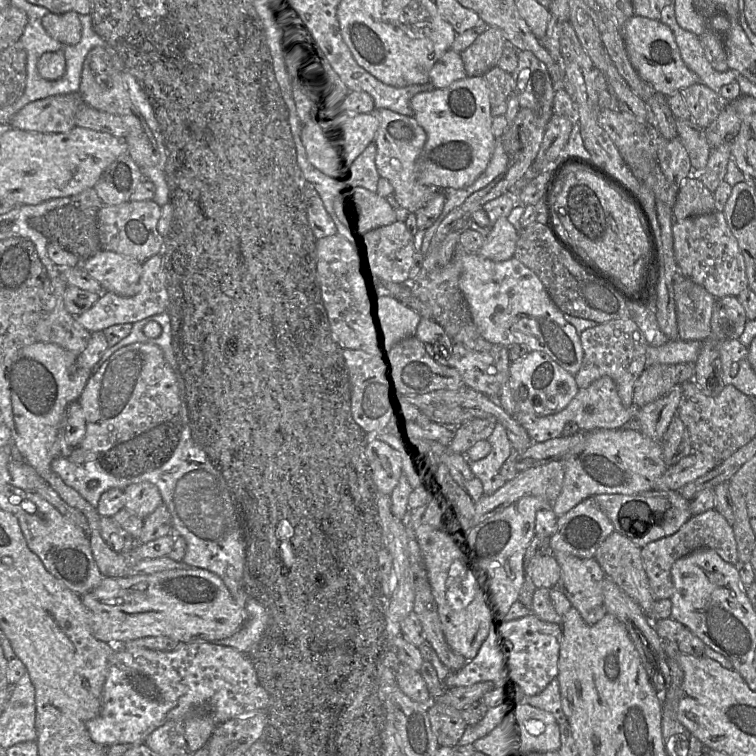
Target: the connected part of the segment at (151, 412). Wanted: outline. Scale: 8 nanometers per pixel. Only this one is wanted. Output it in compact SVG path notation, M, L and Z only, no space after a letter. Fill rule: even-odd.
M149 343L130 344L114 352L93 371L77 401L83 409L86 420L86 434L78 447L95 453L106 452L180 414L176 375L165 360L162 350Z

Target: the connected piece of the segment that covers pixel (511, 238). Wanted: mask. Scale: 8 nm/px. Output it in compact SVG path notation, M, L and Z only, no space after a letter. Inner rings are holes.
M507 217L498 218L486 235L478 255L494 262L511 259L515 254L518 234Z

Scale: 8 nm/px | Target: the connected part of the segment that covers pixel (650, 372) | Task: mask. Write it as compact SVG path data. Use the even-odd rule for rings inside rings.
M695 362L648 365L634 384L633 405L641 408L655 401L675 385L693 380L694 372Z

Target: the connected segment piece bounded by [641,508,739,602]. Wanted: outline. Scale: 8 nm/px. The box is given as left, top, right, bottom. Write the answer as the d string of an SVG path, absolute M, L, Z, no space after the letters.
M715 509L691 516L677 532L645 545L641 549L643 566L646 571L650 591L654 601L671 599L674 594L674 584L671 576L673 563L699 548L714 550L724 561L735 565L738 559L737 545L732 526Z

